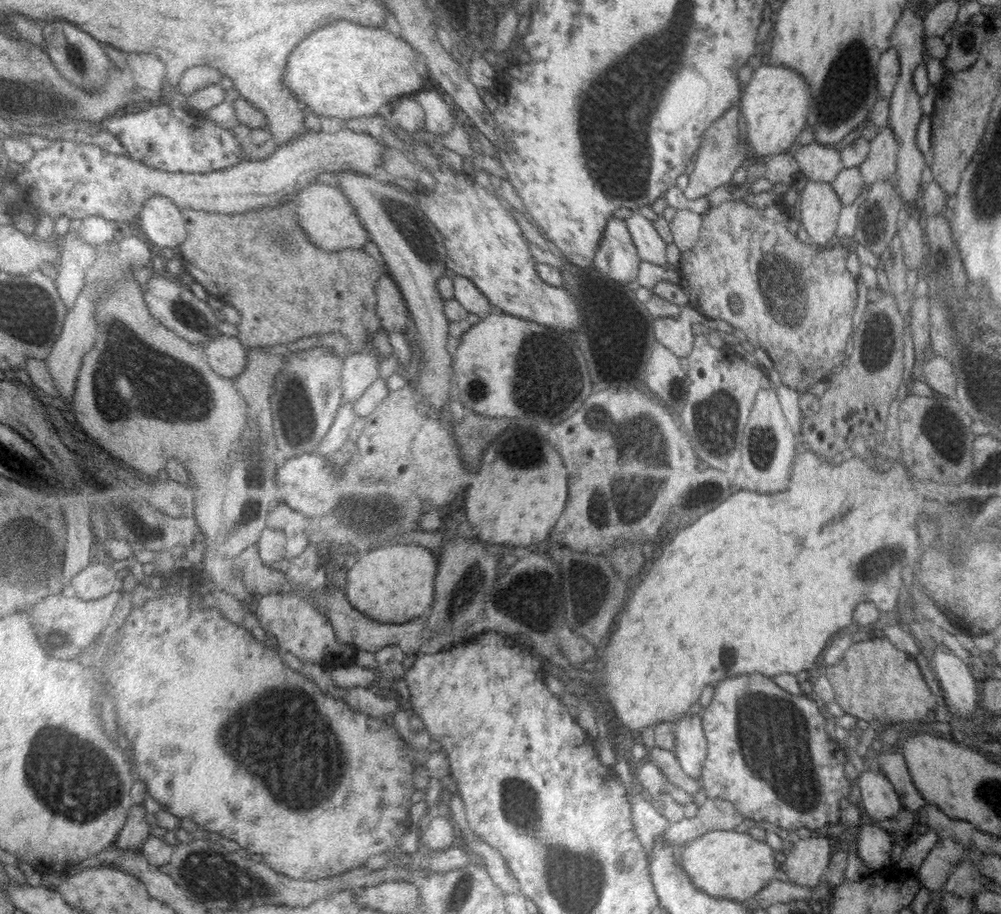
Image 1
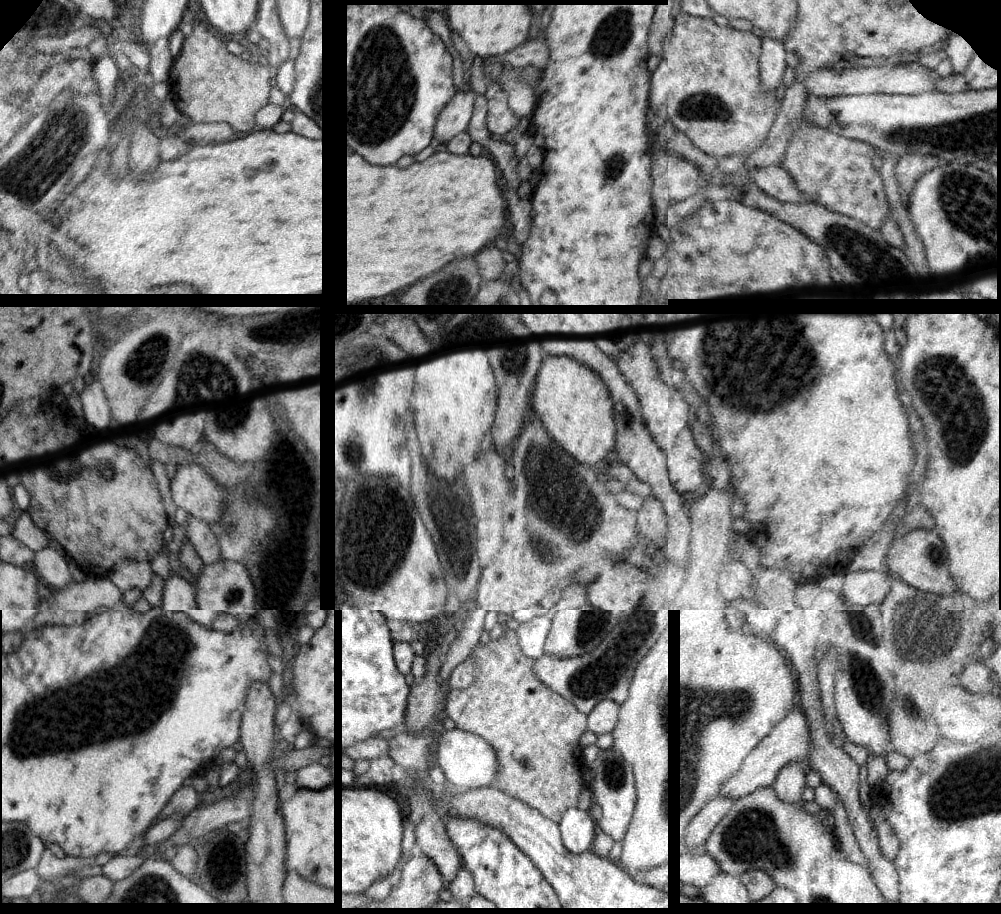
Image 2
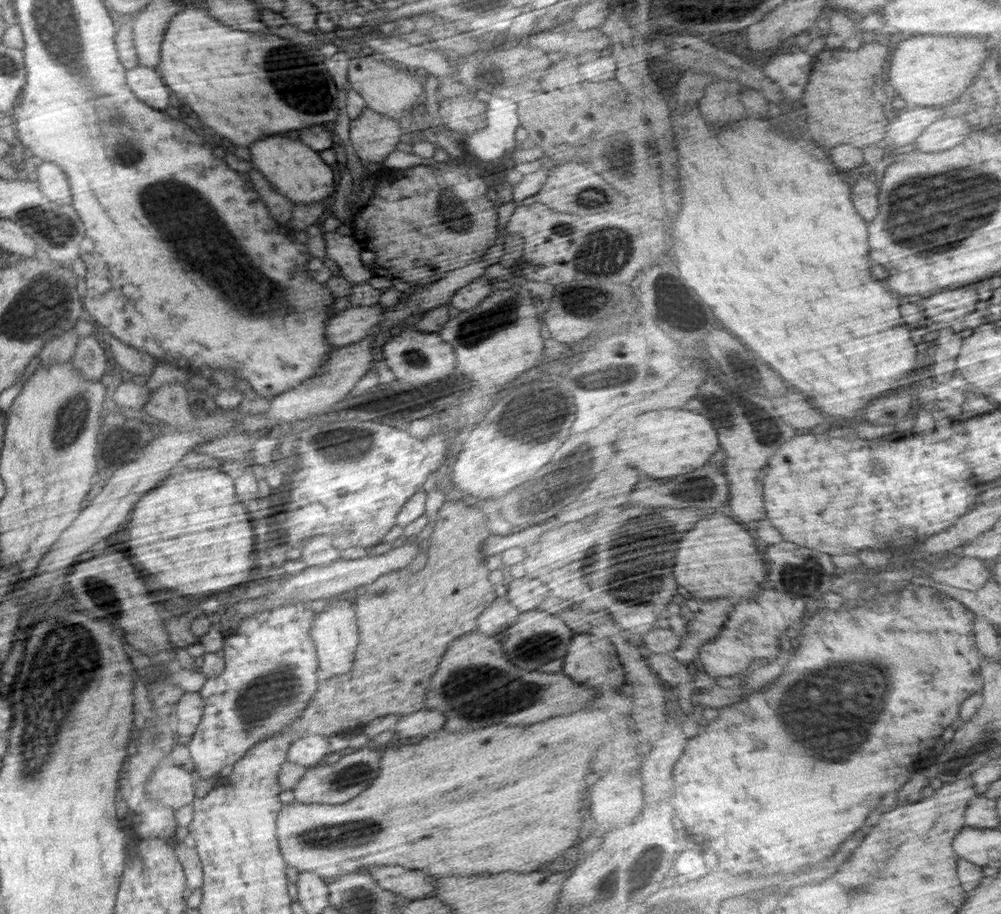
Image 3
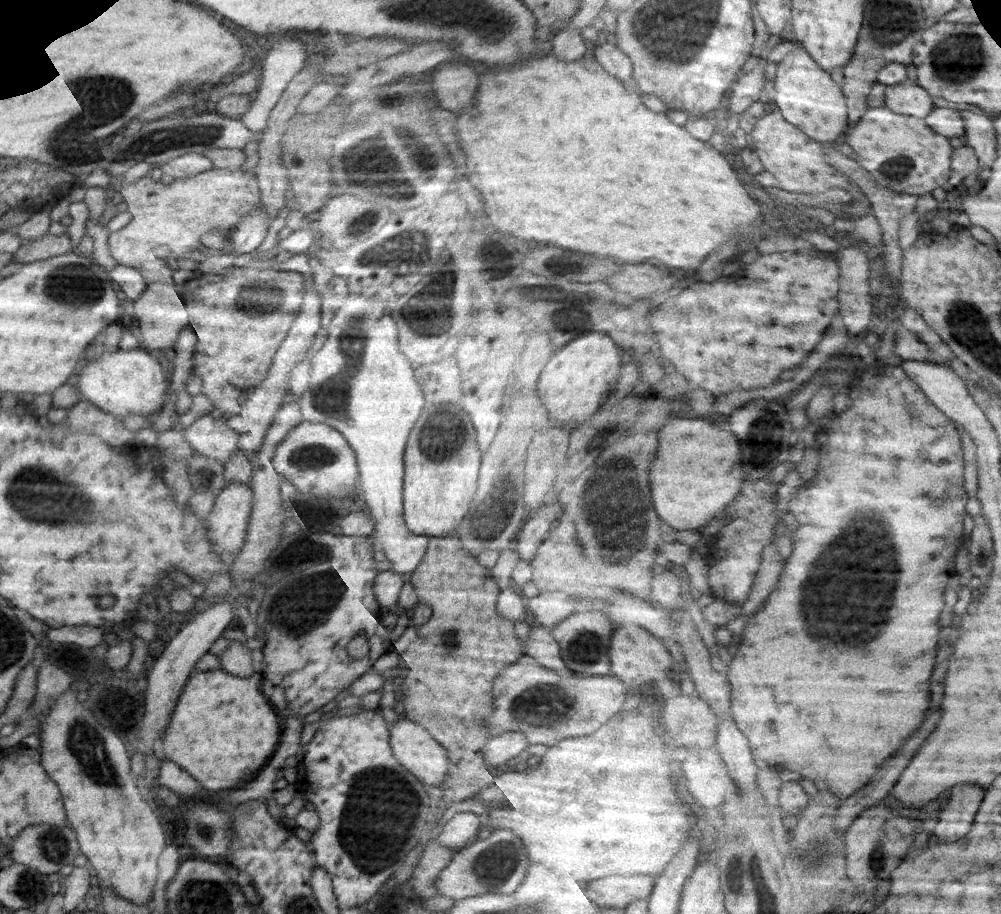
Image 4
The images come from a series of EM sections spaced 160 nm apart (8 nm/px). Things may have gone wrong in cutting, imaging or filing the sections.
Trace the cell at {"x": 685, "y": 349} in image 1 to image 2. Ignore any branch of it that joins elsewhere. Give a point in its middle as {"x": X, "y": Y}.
{"x": 196, "y": 493}

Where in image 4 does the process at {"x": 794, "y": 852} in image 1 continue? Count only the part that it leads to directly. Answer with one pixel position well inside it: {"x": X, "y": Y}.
{"x": 775, "y": 7}

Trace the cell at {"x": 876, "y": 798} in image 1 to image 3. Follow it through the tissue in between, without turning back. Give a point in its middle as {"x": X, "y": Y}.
{"x": 946, "y": 134}

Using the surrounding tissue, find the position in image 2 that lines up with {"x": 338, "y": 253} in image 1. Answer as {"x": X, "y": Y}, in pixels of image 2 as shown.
{"x": 473, "y": 730}

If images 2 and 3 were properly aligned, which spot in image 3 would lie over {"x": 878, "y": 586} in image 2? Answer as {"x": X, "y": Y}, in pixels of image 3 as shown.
{"x": 707, "y": 877}

